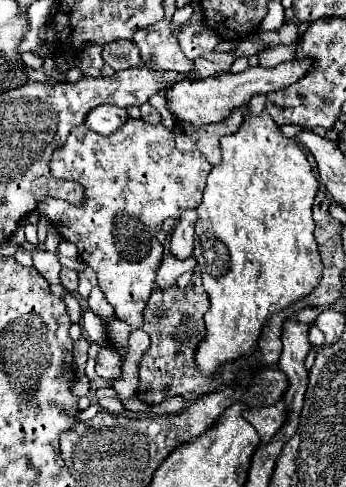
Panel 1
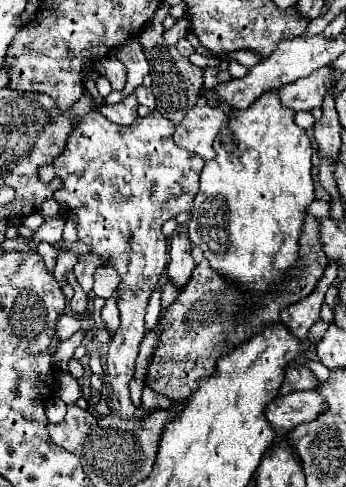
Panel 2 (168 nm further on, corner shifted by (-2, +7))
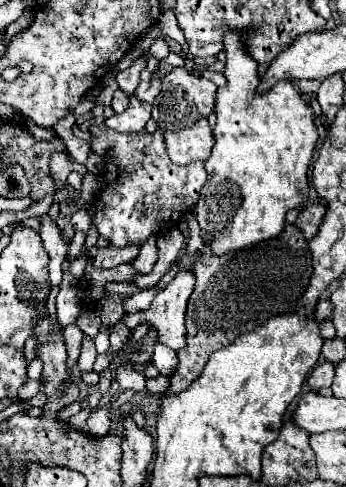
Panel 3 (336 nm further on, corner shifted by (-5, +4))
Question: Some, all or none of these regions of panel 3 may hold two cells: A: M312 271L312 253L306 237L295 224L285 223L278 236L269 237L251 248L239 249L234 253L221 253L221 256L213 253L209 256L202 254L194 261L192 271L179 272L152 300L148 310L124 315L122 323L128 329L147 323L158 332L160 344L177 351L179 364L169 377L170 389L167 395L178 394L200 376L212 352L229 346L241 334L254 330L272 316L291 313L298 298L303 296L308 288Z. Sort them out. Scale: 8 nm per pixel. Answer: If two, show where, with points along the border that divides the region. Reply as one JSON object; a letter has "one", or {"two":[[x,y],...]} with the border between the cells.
{"A":{"two":[[191,271],[194,285],[187,300],[184,314],[186,342],[177,351]]}}

